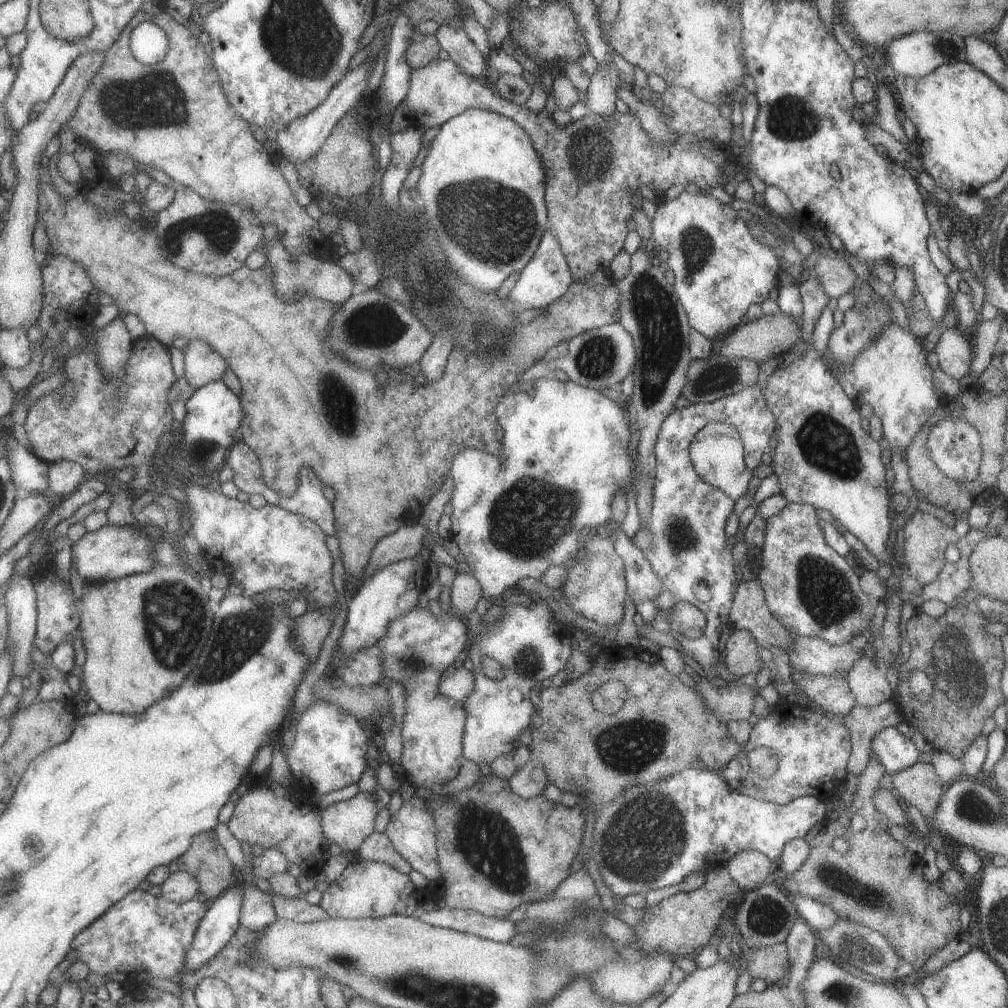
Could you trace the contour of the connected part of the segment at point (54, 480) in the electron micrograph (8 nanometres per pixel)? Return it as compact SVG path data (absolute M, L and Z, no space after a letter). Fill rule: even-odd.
M57 461L50 464L50 488L63 498L75 493L85 481L86 470L73 461Z

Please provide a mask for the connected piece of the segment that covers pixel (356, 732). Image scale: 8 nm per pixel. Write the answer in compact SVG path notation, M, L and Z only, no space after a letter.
M316 699L294 722L295 740L290 748L282 748L295 781L311 788L313 794L326 794L357 784L367 768L369 736L361 722L349 711L323 699Z

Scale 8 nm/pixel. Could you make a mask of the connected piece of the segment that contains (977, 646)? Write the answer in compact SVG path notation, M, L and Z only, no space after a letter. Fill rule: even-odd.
M966 590L960 603L947 607L940 617L933 619L915 612L905 624L910 655L897 667L897 692L891 700L898 706L904 721L914 726L933 749L948 752L956 759L980 734L985 719L992 716L996 706L1005 699L999 689L1004 663L1001 641L999 637L985 633L988 621ZM917 669L927 673L933 684L941 682L926 703L917 701L909 692L909 673ZM943 684L953 686L945 686L943 690ZM959 684L969 684L969 688L963 692Z

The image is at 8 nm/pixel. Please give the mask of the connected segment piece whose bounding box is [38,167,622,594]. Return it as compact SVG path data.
M41 167L40 170L40 205L38 210L38 220L44 224L44 228L49 238L49 250L51 254L61 254L80 262L90 273L91 280L94 281L95 286L101 292L107 293L111 296L122 314L133 313L139 315L146 324L148 335L159 339L161 343L168 347L173 346L175 338L186 338L189 342L195 339L201 339L208 342L213 348L220 352L230 364L240 378L243 394L242 405L244 408L244 419L242 422L243 441L260 456L262 462L262 470L264 481L269 488L275 492L284 494L285 496L293 496L300 487L300 472L303 467L310 466L319 475L319 478L331 487L336 494L334 501L334 509L336 512L336 525L338 528L337 539L339 540L339 548L341 549L341 560L345 568L345 581L347 582L347 591L353 594L350 590L349 583L354 583L362 579L364 572L369 567L371 557L374 554L374 548L378 546L378 542L396 533L402 526L415 521L423 508L431 502L431 498L445 486L447 477L451 478L452 465L455 457L466 448L481 449L482 451L490 452L492 455L499 454L504 450L504 436L505 429L501 423L497 423L498 416L496 413L500 400L509 394L511 384L516 386L515 382L519 380L520 374L523 374L529 366L533 366L535 362L539 362L541 358L548 355L555 354L554 347L561 342L561 340L571 340L575 335L581 332L589 331L591 329L602 327L603 325L614 323L619 320L621 315L620 290L613 284L609 286L601 286L591 281L579 281L578 284L573 283L568 293L550 304L546 309L546 314L531 314L531 320L527 320L525 326L519 326L515 332L510 332L511 336L507 338L507 348L505 354L501 352L497 357L482 357L478 354L467 353L463 349L453 349L450 359L448 360L448 368L446 375L441 377L439 382L433 386L420 385L413 388L413 378L409 375L405 376L405 381L402 384L394 385L390 383L385 388L379 388L377 378L373 371L359 368L352 365L346 357L340 357L338 353L330 346L331 341L327 341L327 337L331 337L331 329L328 328L329 323L332 324L332 318L335 311L340 307L339 304L324 301L315 297L304 295L298 301L285 301L274 289L274 270L272 266L265 266L260 269L252 269L249 265L243 266L238 271L232 272L230 275L218 277L215 275L202 275L195 271L190 271L175 264L169 260L163 252L162 241L157 234L156 227L145 220L133 220L127 216L126 213L120 211L115 215L108 213L101 213L91 201L85 196L84 191L77 193L72 199L64 199L64 196L57 190L53 184L51 176L49 176L49 168Z

